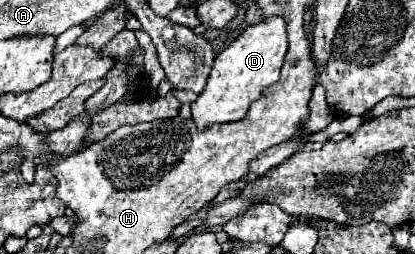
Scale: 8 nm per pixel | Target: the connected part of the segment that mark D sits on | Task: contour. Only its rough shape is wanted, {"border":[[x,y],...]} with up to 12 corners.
{"border":[[286,18],[248,26],[216,56],[192,122],[244,118],[278,80]]}

